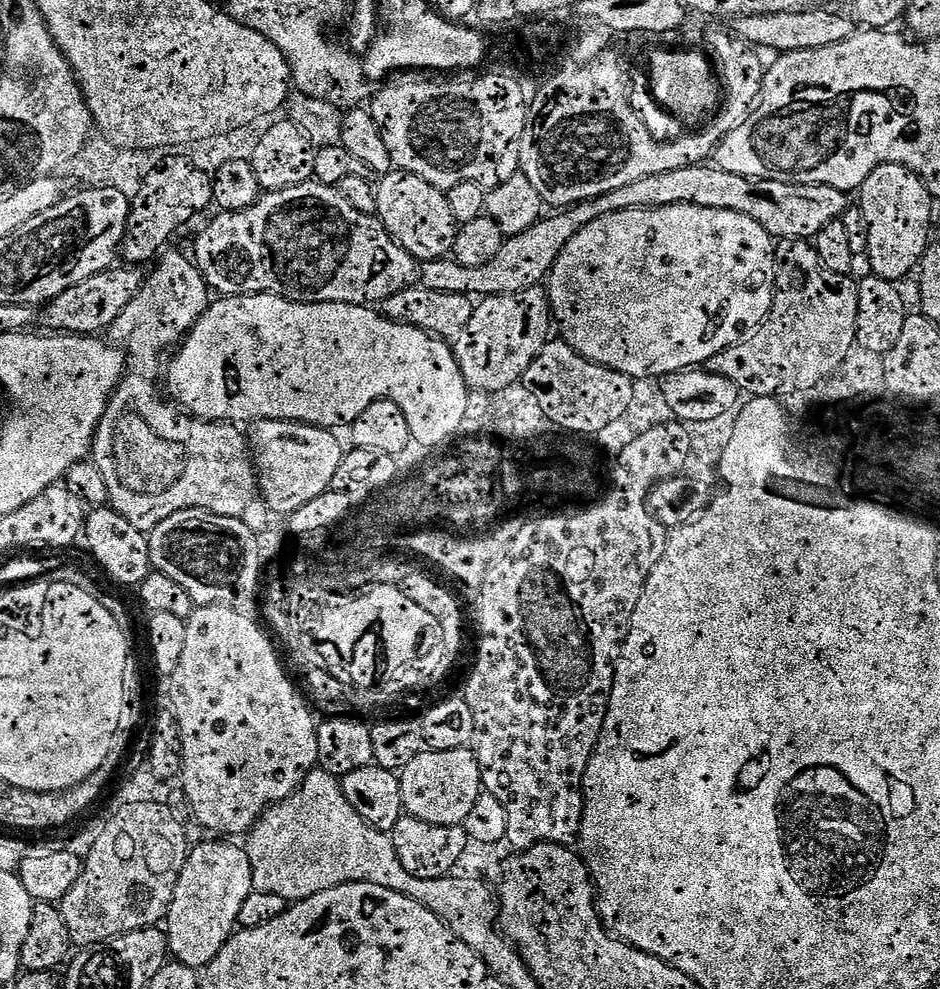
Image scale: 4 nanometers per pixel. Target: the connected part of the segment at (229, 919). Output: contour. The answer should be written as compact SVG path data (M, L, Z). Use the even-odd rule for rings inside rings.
M212 838L209 844L195 845L189 851L166 917L168 948L175 963L197 970L207 968L237 931L236 919L254 889L252 863L247 851L236 844Z

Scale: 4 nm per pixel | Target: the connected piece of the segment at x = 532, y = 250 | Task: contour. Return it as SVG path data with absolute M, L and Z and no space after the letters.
M710 166L670 170L668 173L638 179L632 184L624 184L609 192L601 192L590 200L582 201L556 214L560 216L552 216L549 220L547 217L543 222L513 235L513 240L512 237L505 239L504 249L498 257L499 291L507 294L537 287L541 283L540 279L543 276L545 279L551 273L568 237L606 214L621 212L627 208L661 208L671 204L693 204L714 210L734 210L738 214L746 214L746 218L754 218L758 226L765 228L777 241L784 240L783 242L811 241L819 232L837 223L843 217L840 215L848 208L849 193L834 186L774 182L730 174L717 166L708 167Z

